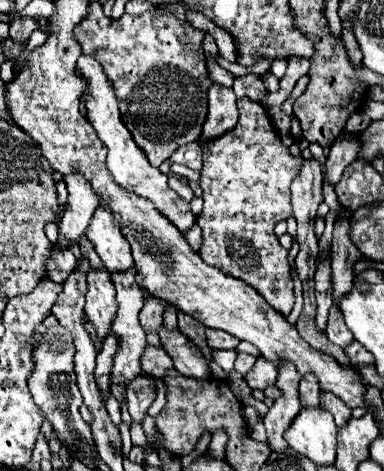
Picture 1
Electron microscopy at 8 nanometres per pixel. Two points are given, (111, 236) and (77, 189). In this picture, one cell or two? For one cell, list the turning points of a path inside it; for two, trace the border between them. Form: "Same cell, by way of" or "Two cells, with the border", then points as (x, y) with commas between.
Two cells, with the border (85, 237), (86, 230), (90, 225), (90, 220), (92, 219), (92, 216), (94, 215), (94, 212), (96, 211), (96, 208), (98, 208), (99, 205)

